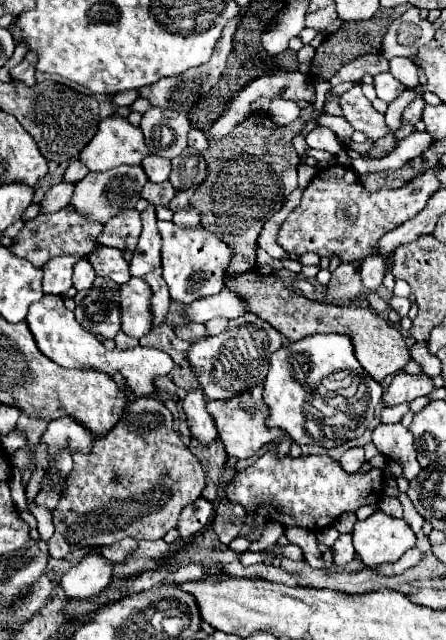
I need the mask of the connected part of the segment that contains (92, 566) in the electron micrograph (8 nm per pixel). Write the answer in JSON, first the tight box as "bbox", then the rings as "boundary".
{"bbox":[62,548,112,598],"boundary":[[[96,548],[90,550],[86,558],[70,572],[62,576],[62,588],[68,598],[90,598],[104,590],[112,582],[112,566]]]}

